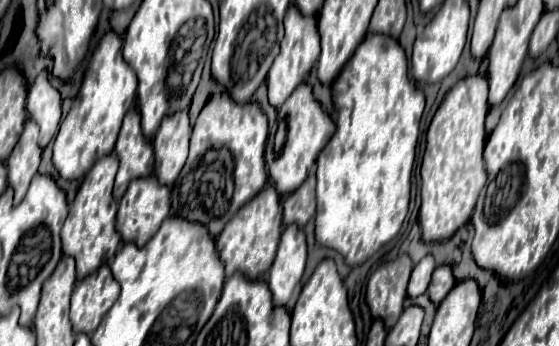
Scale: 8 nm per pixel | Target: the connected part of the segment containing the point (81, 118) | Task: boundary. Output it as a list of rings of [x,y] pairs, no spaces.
[[[110,30],[106,32],[92,52],[88,68],[84,72],[80,90],[72,102],[68,116],[60,122],[60,130],[54,138],[54,166],[64,180],[84,178],[92,164],[114,150],[120,122],[128,108],[136,100],[136,74],[122,58],[122,38]]]

